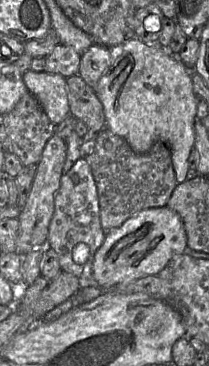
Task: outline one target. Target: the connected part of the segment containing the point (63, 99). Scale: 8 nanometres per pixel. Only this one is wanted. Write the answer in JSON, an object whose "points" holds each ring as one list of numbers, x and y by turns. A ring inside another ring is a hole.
{"points":[[28,70,22,74,22,79,27,91,36,98,51,123,58,125,70,115,65,77]]}

